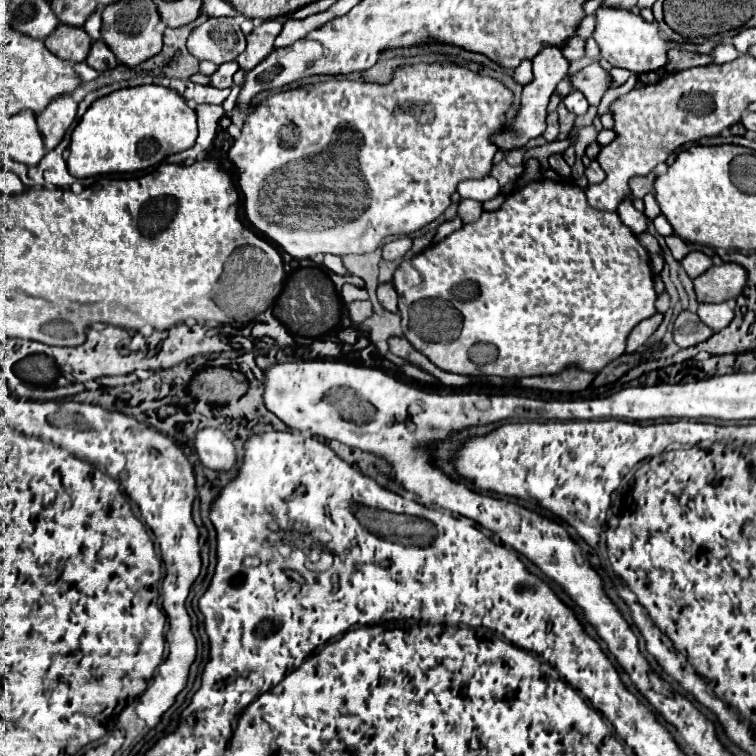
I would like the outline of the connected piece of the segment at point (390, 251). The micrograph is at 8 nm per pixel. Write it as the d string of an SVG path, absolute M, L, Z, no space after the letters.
M398 238L398 240L392 240L392 242L384 244L382 256L384 256L384 260L402 260L404 254L410 248L412 248L412 240L410 238Z

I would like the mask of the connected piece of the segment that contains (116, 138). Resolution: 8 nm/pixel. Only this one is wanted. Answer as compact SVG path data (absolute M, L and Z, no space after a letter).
M136 86L136 88L122 88L104 98L98 98L86 114L80 118L78 126L72 132L70 142L70 156L68 156L68 172L74 178L90 178L98 174L116 174L116 172L136 172L150 168L164 160L170 154L188 150L198 136L196 128L196 112L178 96L164 86Z

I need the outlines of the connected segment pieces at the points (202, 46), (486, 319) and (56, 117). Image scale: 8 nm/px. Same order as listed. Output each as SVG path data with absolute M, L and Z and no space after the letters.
M208 18L188 38L188 52L198 60L210 60L214 64L236 60L244 48L246 36L234 18Z
M536 180L536 182L530 182L522 188L518 188L502 206L500 210L494 210L494 212L482 212L482 216L472 222L472 224L464 224L458 232L450 234L448 238L444 238L442 242L434 244L434 246L428 246L422 254L414 256L412 260L406 260L398 266L398 270L394 272L394 278L392 278L392 284L398 292L398 310L400 310L400 316L402 316L402 332L404 332L404 338L420 352L424 354L432 364L436 364L438 368L446 370L446 372L452 372L452 374L466 374L466 376L504 376L504 378L524 378L524 376L546 376L546 374L560 374L568 368L580 368L584 372L594 372L598 374L606 364L610 364L612 360L620 358L624 352L626 352L626 340L630 336L630 332L634 330L636 324L640 324L642 320L650 318L656 314L656 290L654 290L654 274L652 274L652 266L650 266L650 254L644 246L640 246L640 240L636 238L636 234L626 226L622 224L622 220L618 218L616 212L600 212L600 210L594 210L592 206L588 206L586 202L586 194L584 190L576 188L576 186L570 186L570 184L560 184L560 182L554 182L554 180Z
M64 94L50 100L50 104L38 114L38 130L48 150L60 144L66 130L72 126L76 118L76 110L78 110L78 102L74 100L74 96Z

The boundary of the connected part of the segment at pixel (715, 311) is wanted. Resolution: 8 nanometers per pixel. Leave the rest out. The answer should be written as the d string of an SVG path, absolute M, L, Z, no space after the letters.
M720 302L720 304L700 304L700 308L698 308L696 314L714 332L720 332L722 328L726 328L732 322L732 318L734 318L734 310L728 306L728 302Z

